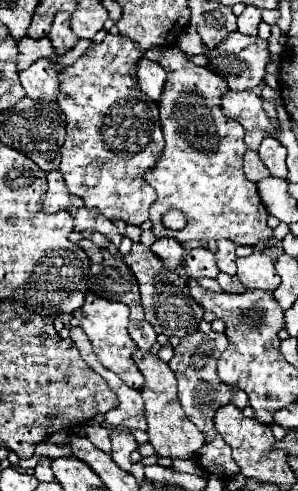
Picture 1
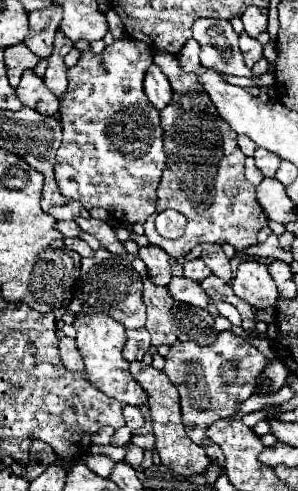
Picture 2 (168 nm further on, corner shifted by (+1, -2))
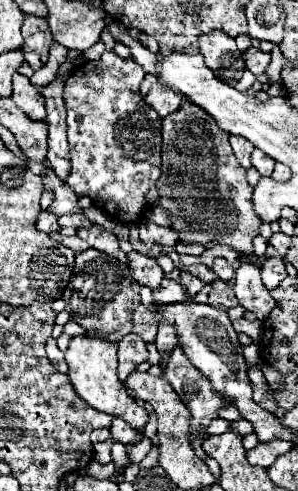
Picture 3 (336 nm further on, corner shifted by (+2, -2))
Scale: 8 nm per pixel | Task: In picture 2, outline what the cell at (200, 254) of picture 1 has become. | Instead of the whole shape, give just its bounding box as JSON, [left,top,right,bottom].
[184,257,212,281]

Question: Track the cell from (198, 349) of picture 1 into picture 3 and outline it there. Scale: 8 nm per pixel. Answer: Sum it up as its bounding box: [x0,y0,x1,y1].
[165,347,223,439]

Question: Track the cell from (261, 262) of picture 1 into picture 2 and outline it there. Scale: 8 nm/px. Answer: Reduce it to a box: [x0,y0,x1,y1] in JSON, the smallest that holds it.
[232,259,278,309]

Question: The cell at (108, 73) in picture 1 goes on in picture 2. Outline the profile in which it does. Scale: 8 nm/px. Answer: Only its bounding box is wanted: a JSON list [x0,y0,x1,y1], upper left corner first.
[56,39,166,225]

